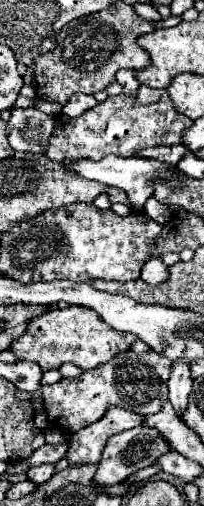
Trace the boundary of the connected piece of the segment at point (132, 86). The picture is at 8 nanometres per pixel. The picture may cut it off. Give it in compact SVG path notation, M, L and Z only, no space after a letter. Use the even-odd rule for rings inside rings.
M120 70L120 72L116 74L116 82L124 88L124 94L136 96L140 84L138 84L138 78L136 78L136 72L134 72L134 70Z

